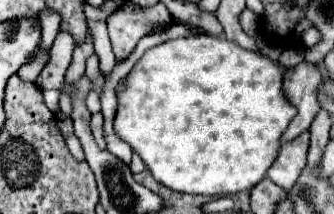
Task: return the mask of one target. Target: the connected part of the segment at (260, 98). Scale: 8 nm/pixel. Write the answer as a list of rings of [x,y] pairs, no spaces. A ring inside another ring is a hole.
[[[200,34],[200,36],[190,36],[190,38],[168,40],[164,44],[158,44],[154,48],[146,50],[144,56],[132,68],[132,72],[128,74],[128,86],[118,96],[118,112],[116,112],[116,120],[114,120],[114,130],[122,140],[126,140],[132,146],[132,150],[136,150],[140,154],[140,158],[144,160],[144,164],[148,166],[152,176],[172,190],[188,192],[188,194],[202,194],[202,196],[226,196],[226,194],[250,190],[266,176],[268,168],[278,158],[280,148],[282,148],[280,138],[296,114],[296,108],[290,104],[290,100],[286,98],[286,94],[282,90],[282,78],[284,78],[284,72],[274,60],[270,60],[268,56],[264,56],[256,50],[246,50],[246,48],[238,46],[236,42],[230,42],[224,38]]]

